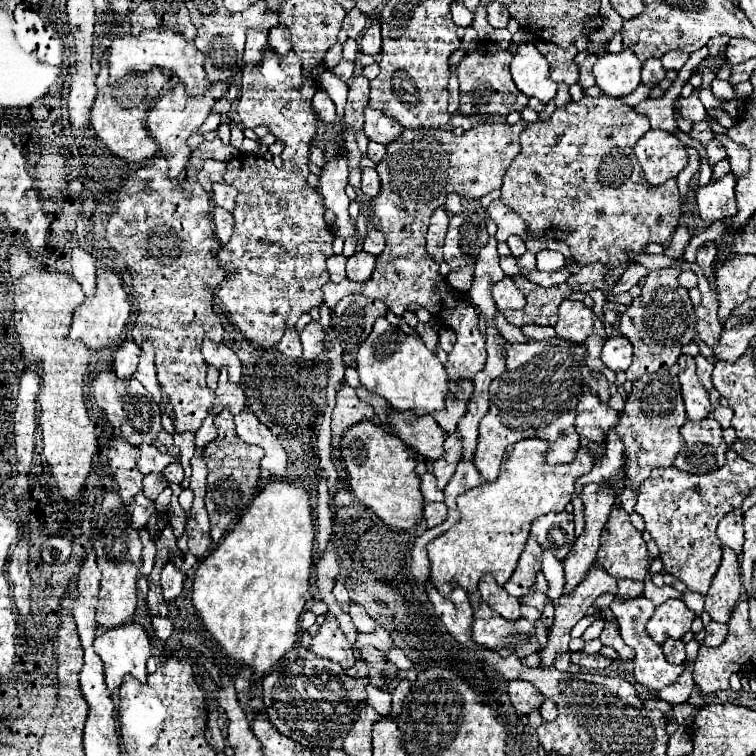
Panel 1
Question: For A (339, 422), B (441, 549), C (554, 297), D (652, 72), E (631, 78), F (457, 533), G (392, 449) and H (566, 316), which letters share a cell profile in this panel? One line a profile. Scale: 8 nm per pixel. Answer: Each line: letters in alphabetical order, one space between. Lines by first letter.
A
B F
C
D
E
G
H

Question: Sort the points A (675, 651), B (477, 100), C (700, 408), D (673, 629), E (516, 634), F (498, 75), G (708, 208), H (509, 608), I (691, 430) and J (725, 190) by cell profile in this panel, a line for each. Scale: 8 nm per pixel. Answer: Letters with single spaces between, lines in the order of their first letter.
A
B F
C
D
E
G J
H
I

